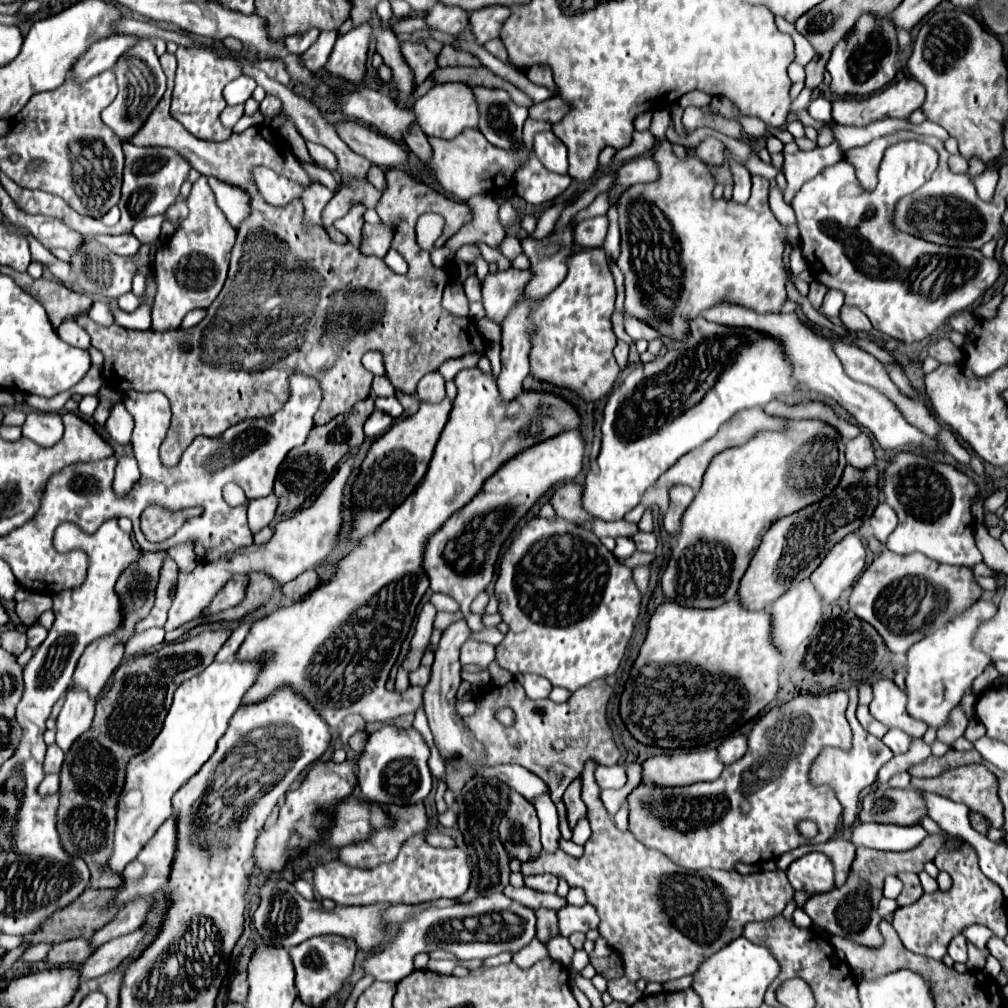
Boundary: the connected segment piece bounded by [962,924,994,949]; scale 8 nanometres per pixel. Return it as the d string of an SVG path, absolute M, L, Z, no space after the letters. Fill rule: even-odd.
M972 925L967 927L962 934L976 947L982 949L994 934L987 927L982 925Z

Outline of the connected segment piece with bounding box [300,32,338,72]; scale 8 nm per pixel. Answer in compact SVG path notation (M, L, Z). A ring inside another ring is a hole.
M322 32L316 44L312 44L304 54L300 54L300 66L308 72L320 72L328 54L332 52L332 44L336 42L336 32Z

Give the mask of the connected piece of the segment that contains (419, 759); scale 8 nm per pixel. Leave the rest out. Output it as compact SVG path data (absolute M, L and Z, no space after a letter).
M382 726L370 734L364 752L358 758L358 784L362 798L378 804L416 804L422 802L432 790L432 774L428 768L430 748L416 728Z

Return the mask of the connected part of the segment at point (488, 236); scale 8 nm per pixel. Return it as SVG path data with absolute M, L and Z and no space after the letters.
M492 192L472 196L468 200L468 204L474 212L474 220L470 224L466 224L458 234L454 234L440 250L438 248L432 250L432 260L438 266L444 266L448 260L452 260L456 250L466 242L484 242L488 246L498 246L502 242L502 238L506 236L506 232L498 220L500 206Z

